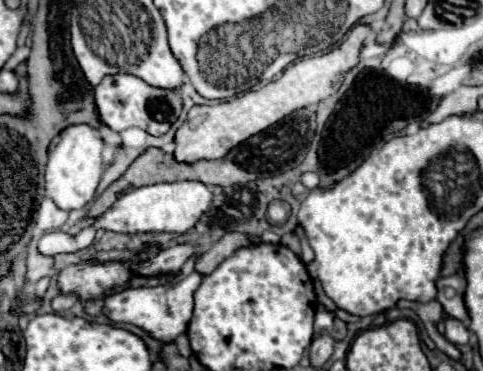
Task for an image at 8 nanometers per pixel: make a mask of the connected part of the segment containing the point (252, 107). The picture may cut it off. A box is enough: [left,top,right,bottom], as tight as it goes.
[175,24,369,162]

